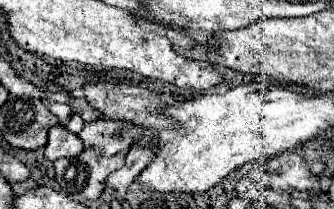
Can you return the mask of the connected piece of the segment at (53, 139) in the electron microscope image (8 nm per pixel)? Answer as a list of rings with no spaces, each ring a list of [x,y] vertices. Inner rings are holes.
[[[52,127],[48,131],[48,143],[46,143],[46,149],[44,149],[44,157],[48,161],[56,161],[56,159],[74,159],[80,151],[82,151],[82,141],[74,135],[74,133],[68,133],[66,129],[62,127]]]

